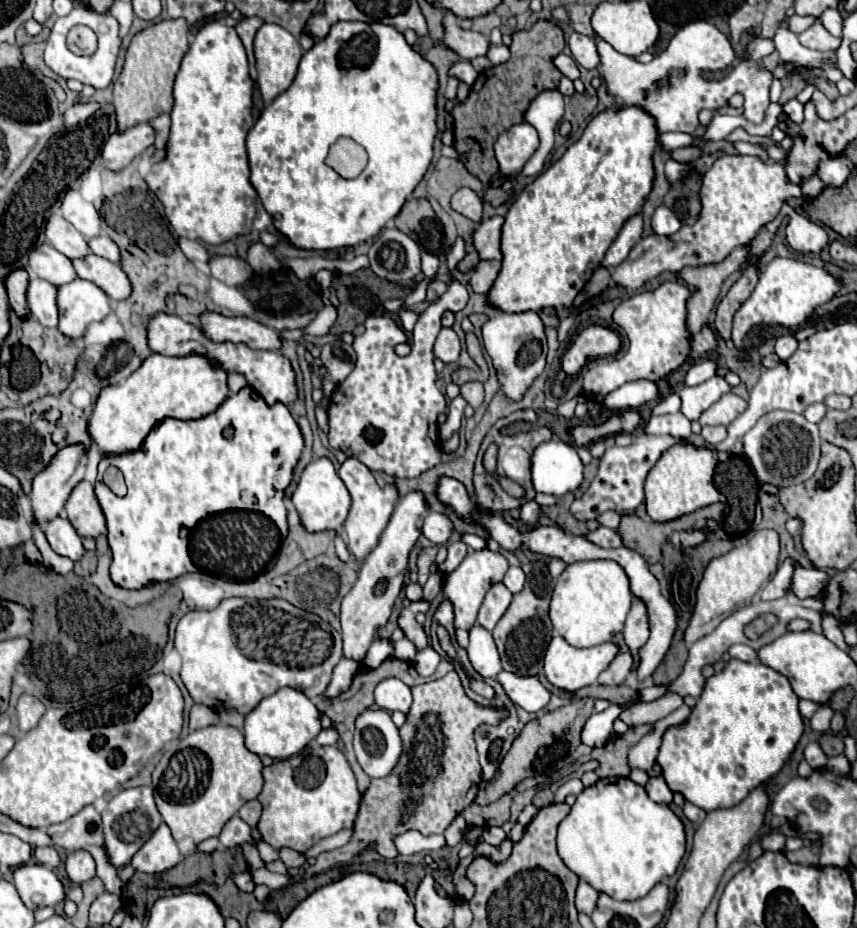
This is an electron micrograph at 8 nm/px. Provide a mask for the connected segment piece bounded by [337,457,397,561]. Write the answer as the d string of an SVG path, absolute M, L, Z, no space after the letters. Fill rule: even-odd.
M347 457L341 463L337 475L341 477L341 481L345 483L349 495L351 495L351 509L349 509L349 517L345 521L347 549L351 551L351 555L355 555L355 559L363 561L367 557L367 553L377 545L379 535L383 533L383 529L385 529L385 525L393 513L393 507L397 501L397 489L395 489L395 485L379 487L371 469L355 457Z

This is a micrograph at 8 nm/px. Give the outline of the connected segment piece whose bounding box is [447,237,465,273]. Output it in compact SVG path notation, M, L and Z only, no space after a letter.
M457 237L457 241L453 243L453 247L451 247L449 255L447 255L447 267L449 267L449 271L451 271L451 273L455 271L457 263L459 263L463 257L465 257L465 245L463 245L463 239L461 239L461 237Z

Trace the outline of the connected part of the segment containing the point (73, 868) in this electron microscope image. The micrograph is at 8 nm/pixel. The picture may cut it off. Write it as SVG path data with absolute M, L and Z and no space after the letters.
M85 849L79 851L69 851L67 853L67 875L75 885L81 885L89 879L95 877L95 861L91 857L91 853L87 853Z

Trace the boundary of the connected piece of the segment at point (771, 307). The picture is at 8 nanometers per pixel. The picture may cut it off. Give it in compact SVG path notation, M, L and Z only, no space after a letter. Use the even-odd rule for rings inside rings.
M775 257L763 273L759 273L759 283L753 289L751 297L741 305L737 315L733 317L731 338L737 353L745 357L745 335L755 325L783 325L789 329L797 329L807 321L811 311L817 305L827 303L833 293L839 291L839 281L833 279L819 267L813 267L803 261Z

